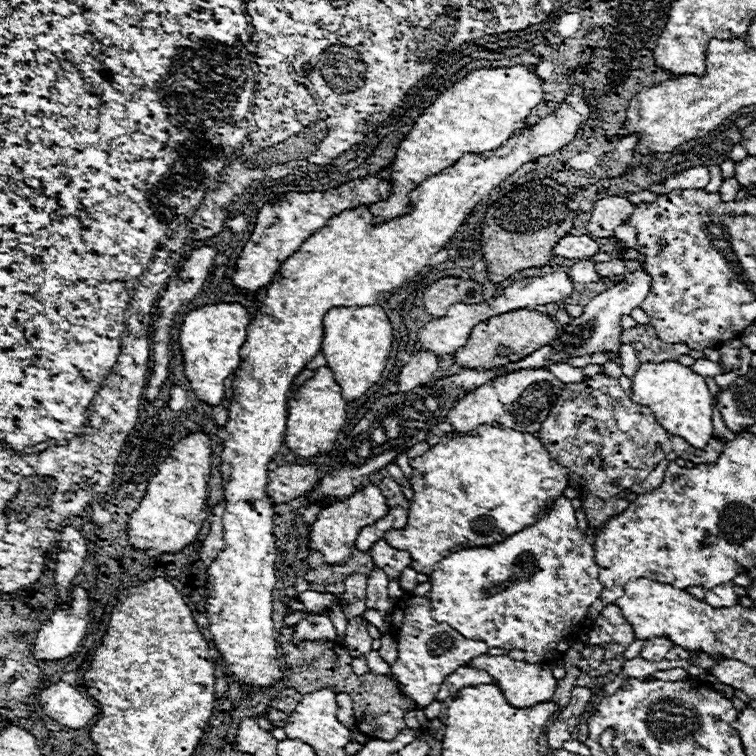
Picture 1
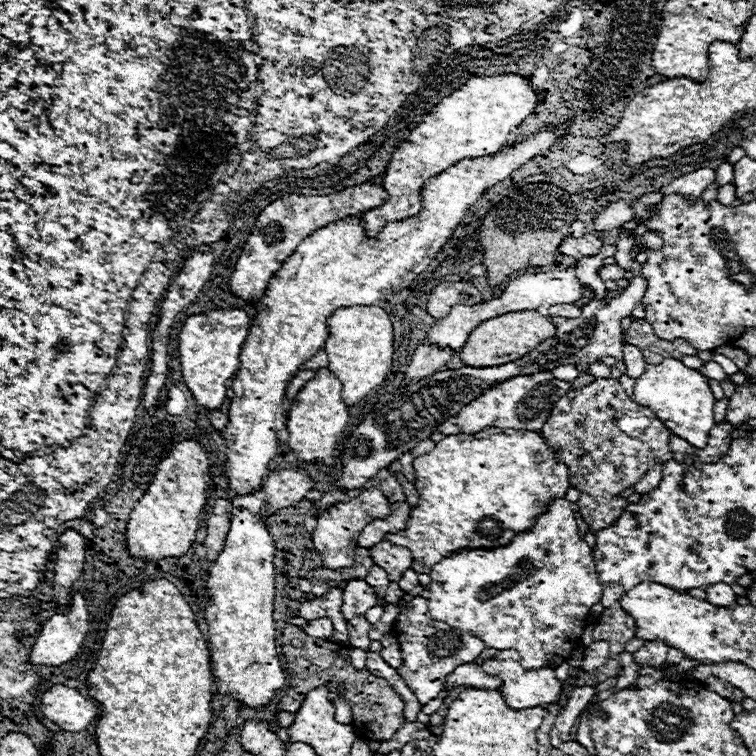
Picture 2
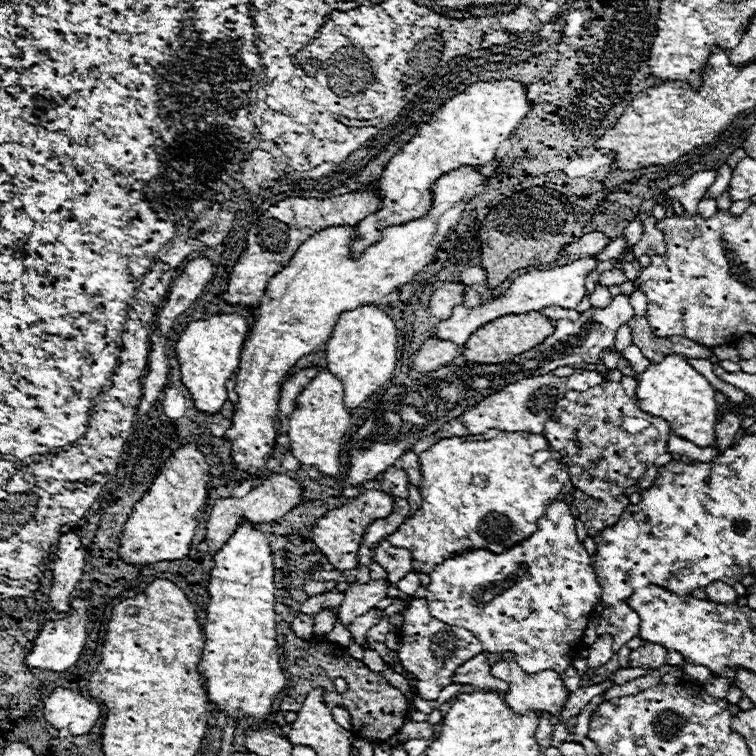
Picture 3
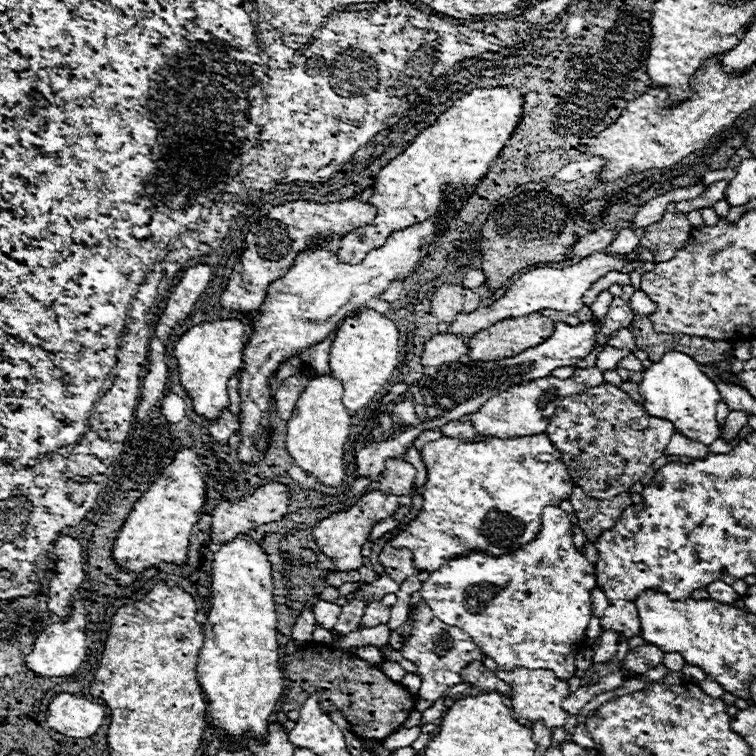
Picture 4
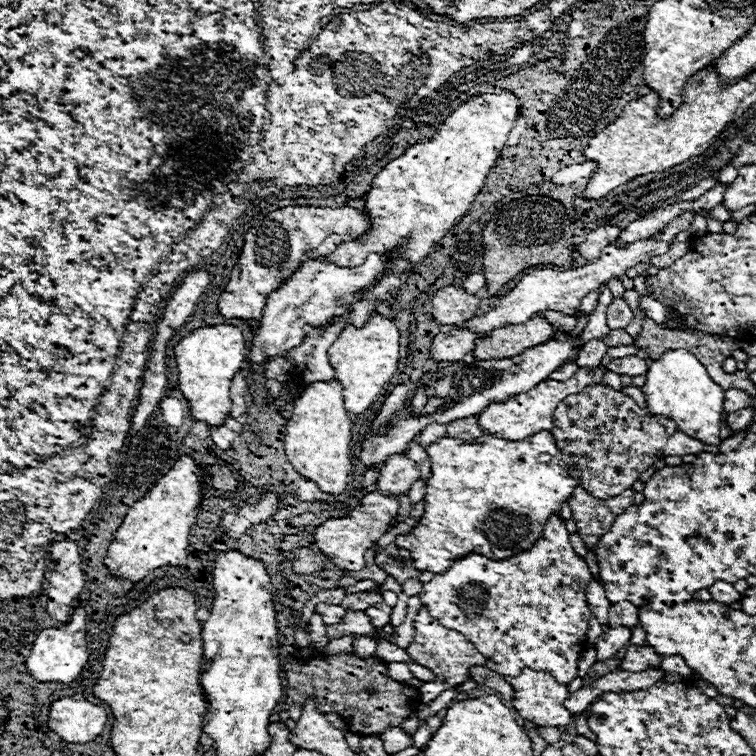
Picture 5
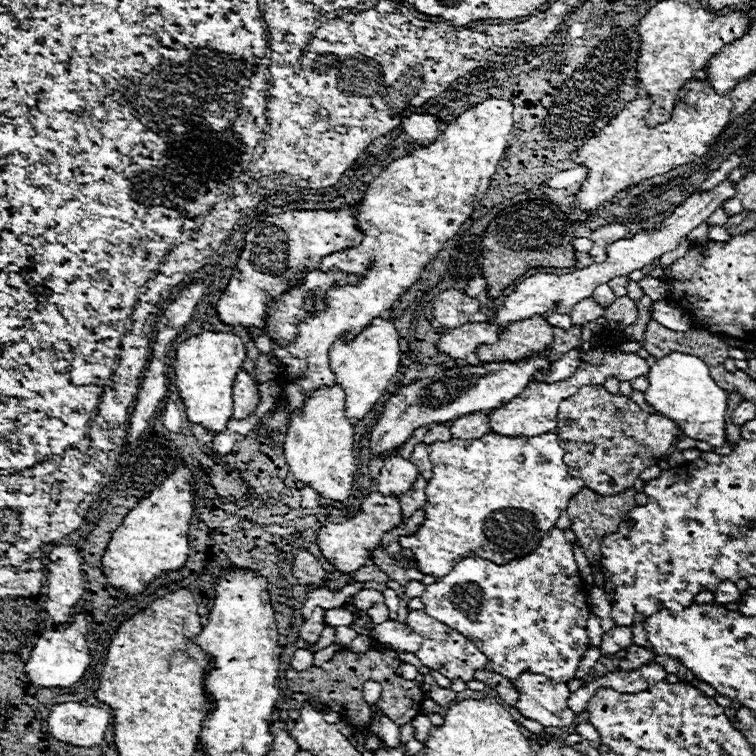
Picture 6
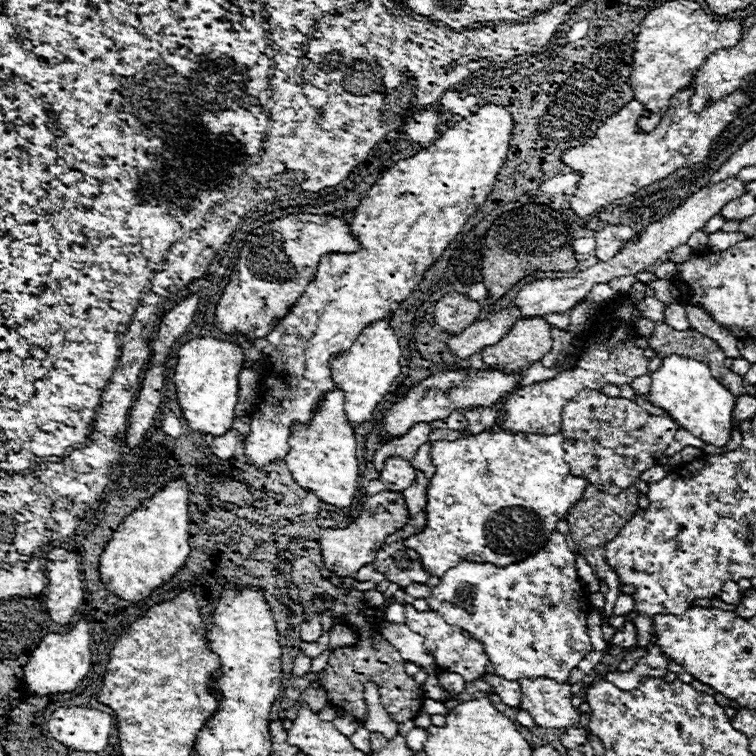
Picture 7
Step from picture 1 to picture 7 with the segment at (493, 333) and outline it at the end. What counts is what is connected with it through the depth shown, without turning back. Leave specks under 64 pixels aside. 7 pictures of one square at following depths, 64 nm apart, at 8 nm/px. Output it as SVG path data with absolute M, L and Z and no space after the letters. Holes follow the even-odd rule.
M524 318L494 346L482 348L482 362L500 372L522 372L552 348L552 326L538 318Z

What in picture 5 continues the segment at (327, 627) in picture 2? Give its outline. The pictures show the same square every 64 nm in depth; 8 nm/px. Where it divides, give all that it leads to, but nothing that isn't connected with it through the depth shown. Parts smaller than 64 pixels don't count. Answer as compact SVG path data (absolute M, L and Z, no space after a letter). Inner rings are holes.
M318 604L318 606L316 606L316 612L322 616L322 620L324 620L326 626L338 624L338 620L342 622L342 616L346 616L346 608L342 608L342 606L326 606L326 604Z

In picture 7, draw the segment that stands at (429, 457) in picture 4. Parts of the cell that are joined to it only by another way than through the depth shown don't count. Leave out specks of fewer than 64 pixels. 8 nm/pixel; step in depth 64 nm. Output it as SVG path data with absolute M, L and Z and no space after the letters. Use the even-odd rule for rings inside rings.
M486 430L454 442L434 442L430 456L436 472L426 488L428 522L420 534L404 540L408 548L414 548L422 556L422 566L426 572L440 578L448 568L454 568L464 560L508 566L540 552L550 534L556 532L558 520L568 516L568 510L582 498L584 488L588 486L586 478L570 474L570 466L564 462L564 440L566 438L560 434L540 436L526 432L510 434L504 430Z

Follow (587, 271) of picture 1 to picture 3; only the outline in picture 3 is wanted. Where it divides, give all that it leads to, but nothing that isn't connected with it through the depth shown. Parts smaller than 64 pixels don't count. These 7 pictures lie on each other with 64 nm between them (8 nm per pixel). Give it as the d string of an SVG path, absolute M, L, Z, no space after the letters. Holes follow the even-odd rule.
M618 236L616 240L612 240L600 254L596 254L598 260L610 260L610 258L618 258L620 254L626 252L626 238ZM596 286L590 296L590 304L596 308L606 308L606 304L610 304L610 300L612 300L612 296L610 296L608 288L604 288L604 286Z

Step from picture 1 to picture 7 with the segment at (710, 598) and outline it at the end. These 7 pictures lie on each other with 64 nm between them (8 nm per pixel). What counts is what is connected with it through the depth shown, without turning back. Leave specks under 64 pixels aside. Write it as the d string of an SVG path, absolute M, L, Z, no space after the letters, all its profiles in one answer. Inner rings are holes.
M728 580L728 582L722 586L722 592L720 592L718 598L720 598L722 602L726 602L726 604L738 604L738 600L742 598L742 592L740 592L740 588L738 588L736 582Z

